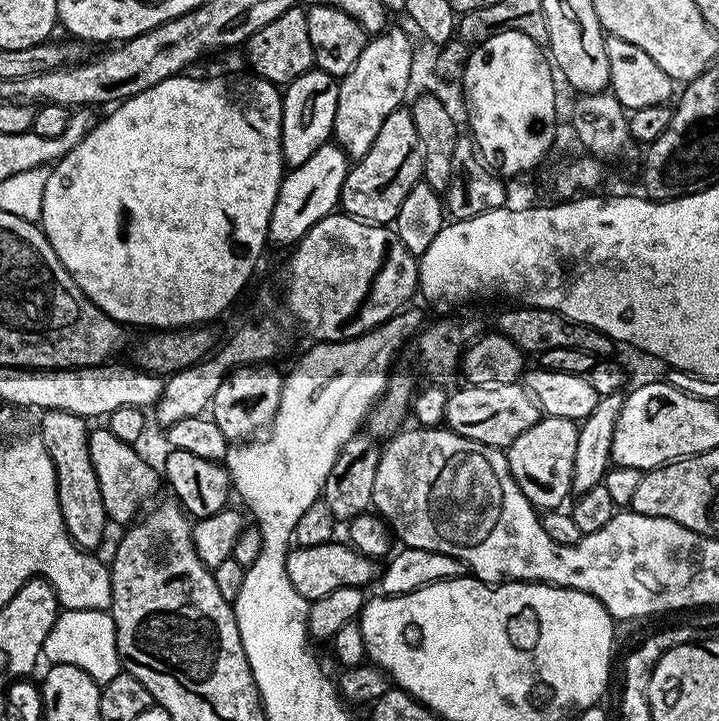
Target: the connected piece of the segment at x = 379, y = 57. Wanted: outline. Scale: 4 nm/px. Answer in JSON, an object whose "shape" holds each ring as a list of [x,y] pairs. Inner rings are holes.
{"shape":[[[391,28],[373,35],[365,43],[358,62],[354,62],[354,70],[339,81],[338,110],[334,114],[332,134],[335,143],[353,161],[362,159],[366,150],[374,146],[382,122],[405,103],[404,91],[412,80],[412,44],[402,29]]]}

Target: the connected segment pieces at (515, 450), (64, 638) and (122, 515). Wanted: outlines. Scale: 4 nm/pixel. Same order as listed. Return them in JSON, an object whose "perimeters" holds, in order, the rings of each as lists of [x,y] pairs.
{"perimeters":[[[[541,415],[540,420],[526,434],[518,438],[506,450],[508,469],[515,478],[518,490],[526,494],[532,507],[537,510],[556,510],[572,492],[575,451],[577,449],[579,427],[570,418]]],[[[64,610],[57,615],[54,626],[44,643],[43,659],[49,665],[69,664],[78,666],[91,680],[99,685],[110,682],[121,672],[120,655],[116,645],[116,627],[111,611]]],[[[107,426],[100,428],[93,427],[88,434],[90,442],[90,462],[94,462],[96,473],[98,474],[98,486],[102,490],[102,506],[106,506],[106,514],[109,521],[113,525],[127,526],[137,519],[138,513],[141,511],[140,503],[148,500],[156,492],[156,487],[162,484],[161,477],[136,453],[137,449],[133,445],[122,442],[118,438],[114,438],[114,434]]]]}

